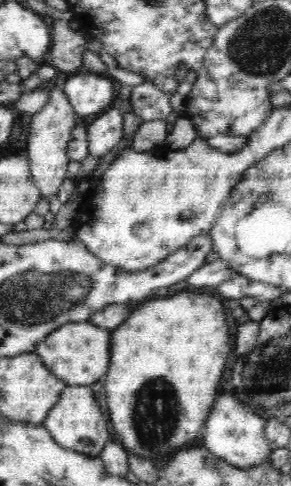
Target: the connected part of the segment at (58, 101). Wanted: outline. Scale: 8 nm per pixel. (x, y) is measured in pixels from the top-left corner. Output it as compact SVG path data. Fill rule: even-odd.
M56 86L50 91L50 97L50 102L40 112L31 115L25 146L34 184L42 198L48 200L57 195L58 188L66 178L67 166L71 161L67 155L67 142L70 140L72 128L76 126L77 118L64 90L59 90Z

